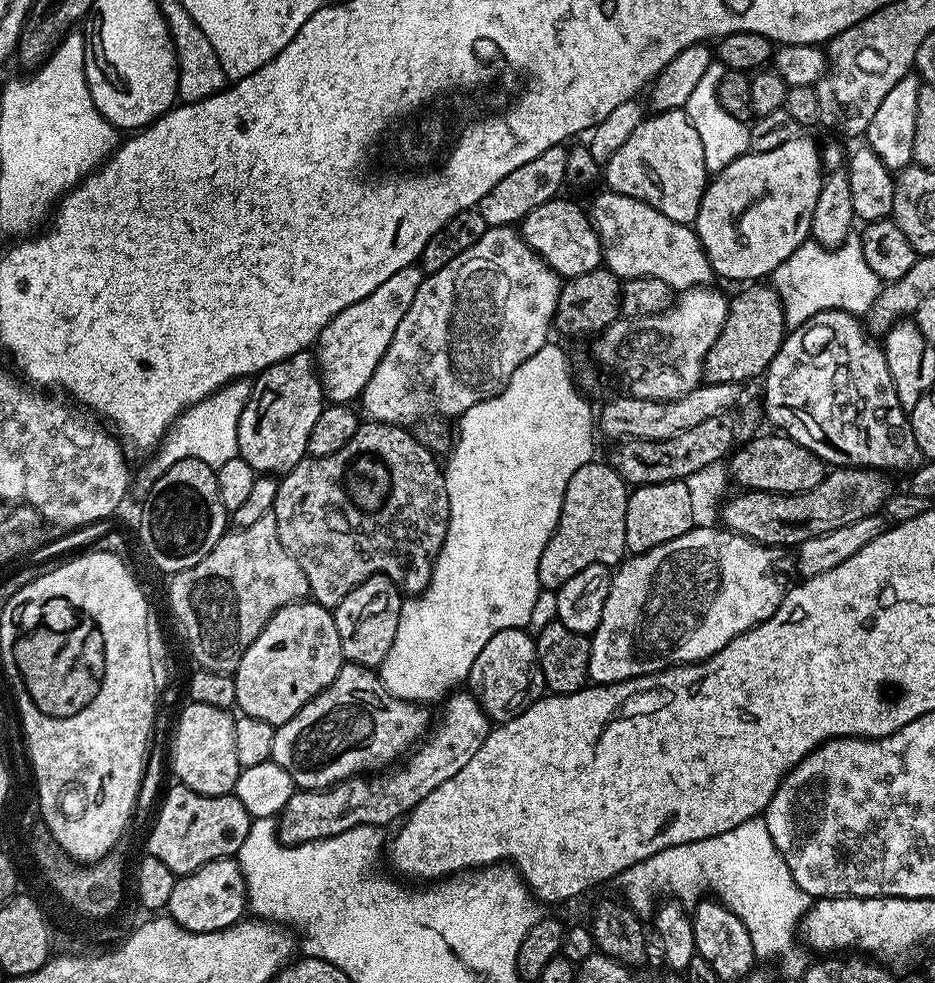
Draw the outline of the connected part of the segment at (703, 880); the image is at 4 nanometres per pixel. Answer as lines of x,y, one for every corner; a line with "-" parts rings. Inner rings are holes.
762,818
755,820
747,820
742,822
742,826
734,826
734,830
726,830
726,834
718,834
717,836
711,836
710,838
702,838
698,842
686,842
682,846
670,846
666,850
662,850
658,854
654,854
650,858
646,858
642,862
638,862
634,866
630,866
622,875
618,878
618,884
624,887
624,893
622,893
622,899
628,907
634,909
637,914
645,914
644,912
651,913
653,909
657,907
658,901
669,892
673,901
679,902
685,906
695,906
700,903
704,892
709,888
711,895
715,899
719,900
721,904
726,905
733,914
737,916
742,922
742,926
746,926
746,930
750,934
750,942
754,946
754,954
757,961
763,962
763,960
776,960
779,956
784,956
792,948
792,943
797,943
798,929
801,920
804,919
805,914
808,913
810,907
810,897
801,890
798,886
798,882
794,882
794,874
790,874
790,866
786,866
784,859
778,854
778,850
774,846
774,838
770,838
770,830
766,830
766,822

